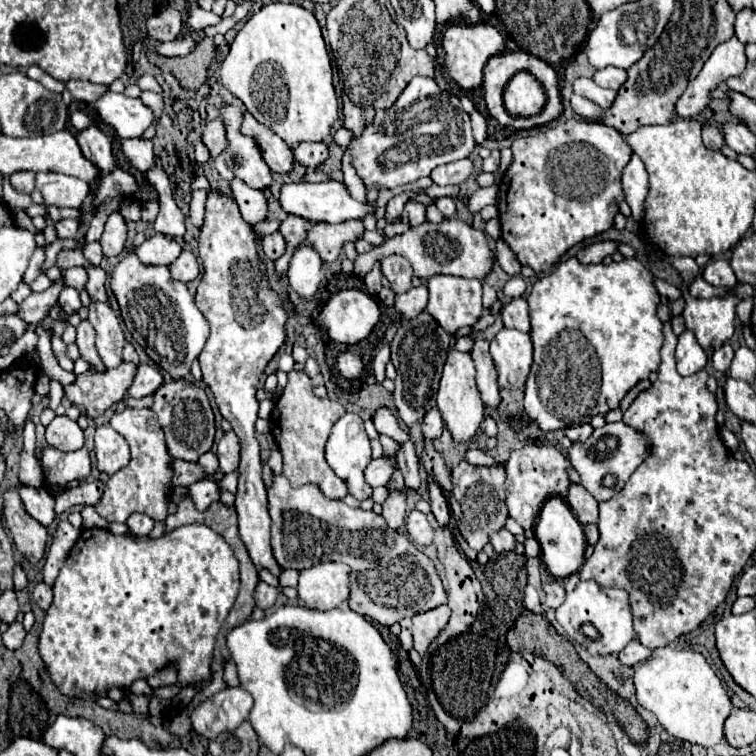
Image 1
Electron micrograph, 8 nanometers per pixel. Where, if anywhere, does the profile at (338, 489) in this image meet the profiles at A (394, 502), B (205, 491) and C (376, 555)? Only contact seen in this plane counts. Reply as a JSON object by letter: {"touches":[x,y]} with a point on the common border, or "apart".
{"A":"apart","B":"apart","C":{"touches":[312,484]}}

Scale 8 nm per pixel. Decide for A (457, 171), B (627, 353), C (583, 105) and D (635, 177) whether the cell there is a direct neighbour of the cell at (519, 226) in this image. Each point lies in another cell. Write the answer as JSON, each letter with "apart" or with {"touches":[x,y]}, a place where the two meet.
{"A":"apart","B":{"touches":[552,267]},"C":{"touches":[585,118]},"D":{"touches":[620,177]}}

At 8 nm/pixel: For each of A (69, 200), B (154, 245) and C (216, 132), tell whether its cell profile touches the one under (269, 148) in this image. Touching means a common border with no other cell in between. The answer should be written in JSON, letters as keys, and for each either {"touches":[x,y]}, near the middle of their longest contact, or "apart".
{"A":"apart","B":"apart","C":"apart"}

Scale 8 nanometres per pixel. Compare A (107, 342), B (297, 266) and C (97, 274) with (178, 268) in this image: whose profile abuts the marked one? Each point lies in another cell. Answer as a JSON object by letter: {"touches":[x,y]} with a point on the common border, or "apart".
{"A":"apart","B":"apart","C":"apart"}

